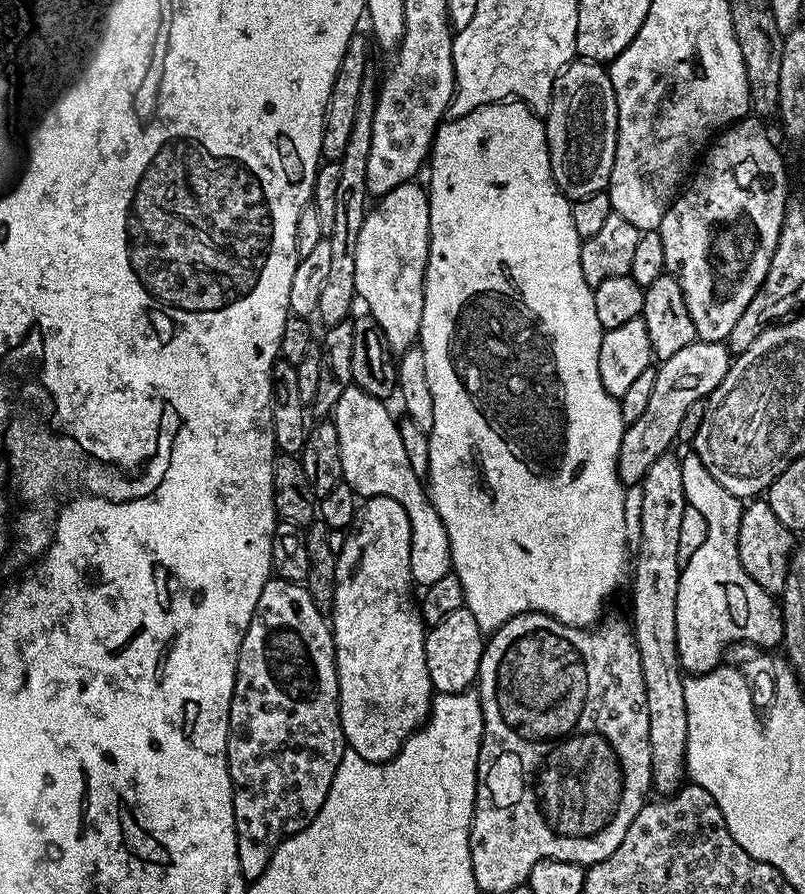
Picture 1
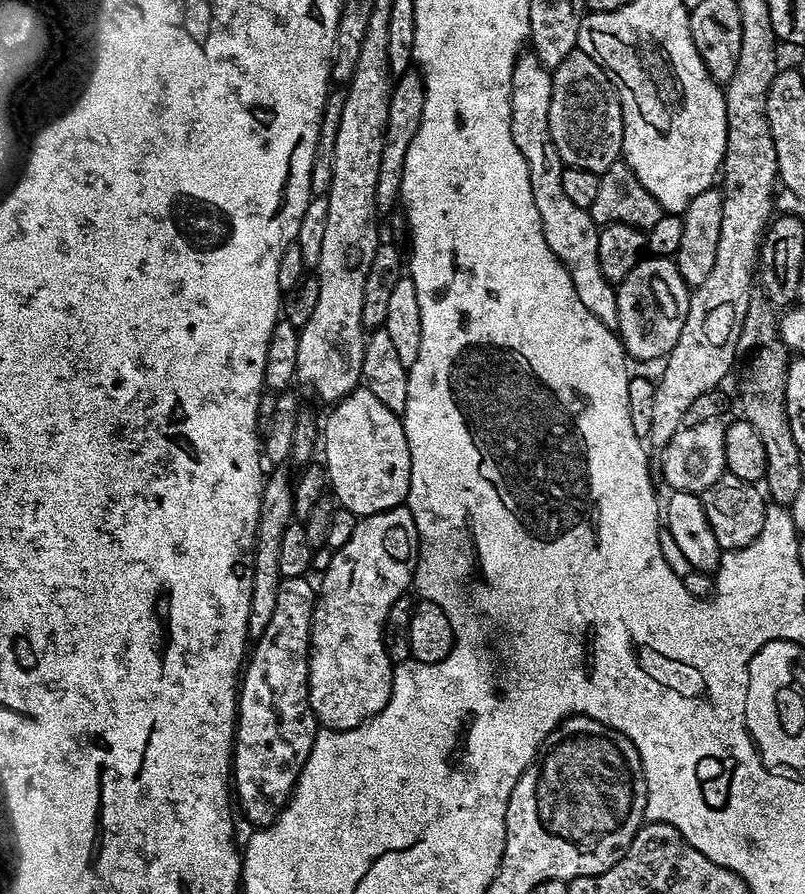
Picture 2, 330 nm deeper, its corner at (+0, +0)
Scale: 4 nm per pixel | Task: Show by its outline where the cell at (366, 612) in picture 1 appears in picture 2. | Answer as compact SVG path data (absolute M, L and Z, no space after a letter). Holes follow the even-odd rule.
M401 506L357 519L350 542L335 549L331 555L332 561L324 572L324 581L318 584L316 608L312 611L308 701L312 713L325 729L345 732L365 724L371 716L380 713L392 693L394 663L384 648L384 624L395 600L405 595L414 584L416 560L420 557L420 539L414 514L407 506Z

